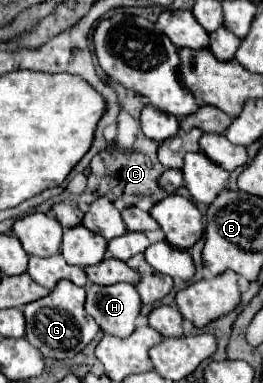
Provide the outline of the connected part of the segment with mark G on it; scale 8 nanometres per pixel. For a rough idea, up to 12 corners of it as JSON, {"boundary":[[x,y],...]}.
{"boundary":[[57,282],[23,306],[25,340],[73,358],[99,332],[85,288]]}

